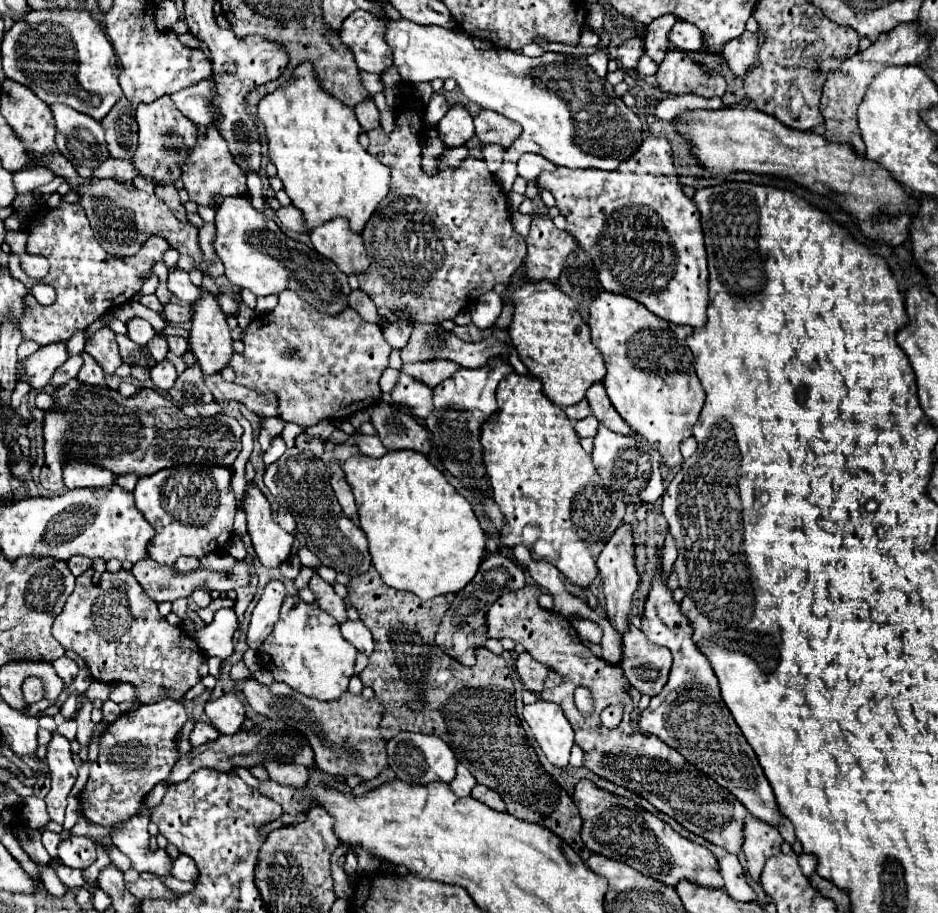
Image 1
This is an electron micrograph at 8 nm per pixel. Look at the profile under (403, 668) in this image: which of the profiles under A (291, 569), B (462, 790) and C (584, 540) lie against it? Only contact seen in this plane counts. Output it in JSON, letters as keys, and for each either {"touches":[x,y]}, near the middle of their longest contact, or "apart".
{"A":"apart","B":{"touches":[469,770]},"C":"apart"}

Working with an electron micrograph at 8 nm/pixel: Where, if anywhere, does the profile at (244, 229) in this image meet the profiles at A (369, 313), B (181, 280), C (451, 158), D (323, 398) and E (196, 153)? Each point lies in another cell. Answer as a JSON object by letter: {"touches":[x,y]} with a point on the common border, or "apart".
{"A":{"touches":[347,299]},"B":"apart","C":"apart","D":{"touches":[310,304]},"E":{"touches":[231,196]}}

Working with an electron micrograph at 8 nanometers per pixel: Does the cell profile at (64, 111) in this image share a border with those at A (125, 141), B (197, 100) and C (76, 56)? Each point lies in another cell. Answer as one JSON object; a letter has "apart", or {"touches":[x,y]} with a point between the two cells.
{"A":{"touches":[104,138]},"B":"apart","C":{"touches":[76,110]}}

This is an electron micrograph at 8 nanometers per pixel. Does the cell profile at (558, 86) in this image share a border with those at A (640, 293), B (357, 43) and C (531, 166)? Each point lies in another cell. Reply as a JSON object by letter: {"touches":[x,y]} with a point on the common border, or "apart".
{"A":{"touches":[601,169]},"B":{"touches":[385,40]},"C":{"touches":[541,156]}}

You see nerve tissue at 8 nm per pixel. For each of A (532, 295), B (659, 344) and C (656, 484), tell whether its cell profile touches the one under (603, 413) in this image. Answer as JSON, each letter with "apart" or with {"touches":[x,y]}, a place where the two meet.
{"A":{"touches":[590,386]},"B":{"touches":[617,411]},"C":{"touches":[615,432]}}

